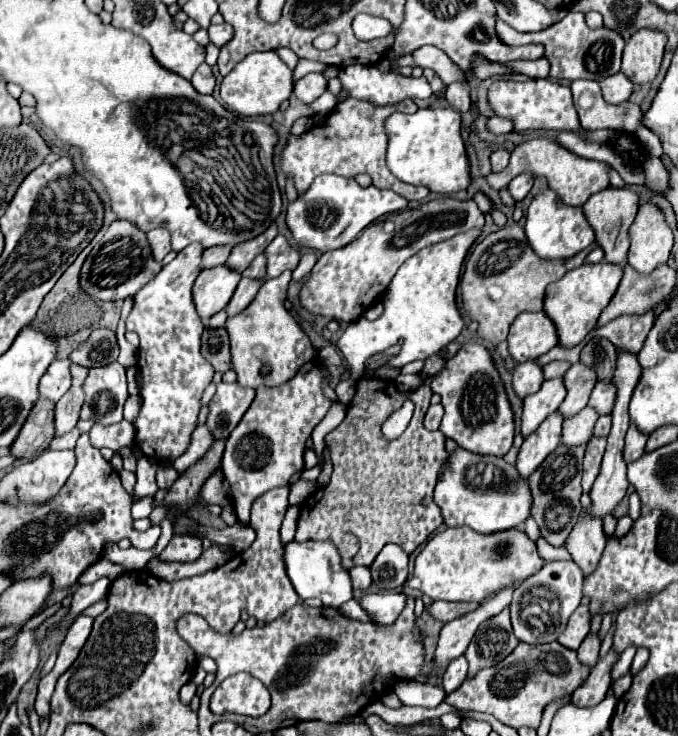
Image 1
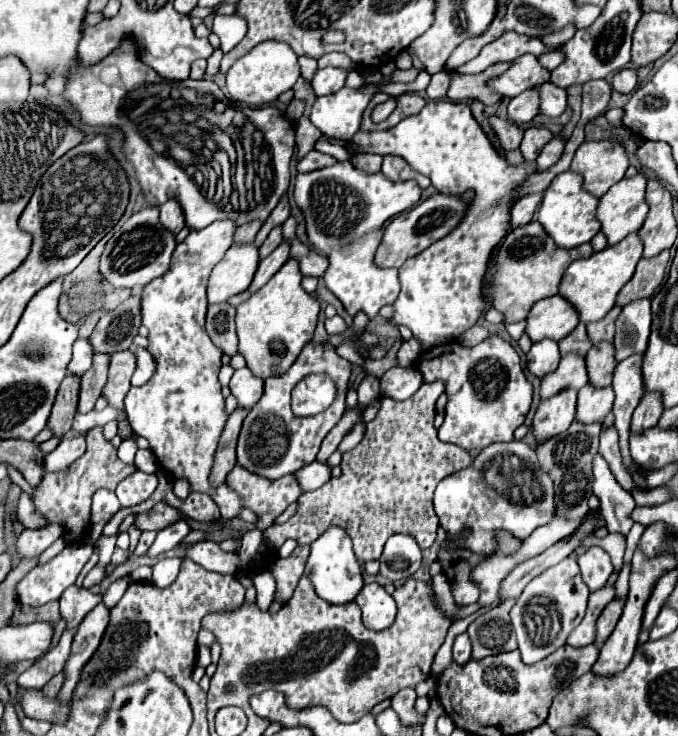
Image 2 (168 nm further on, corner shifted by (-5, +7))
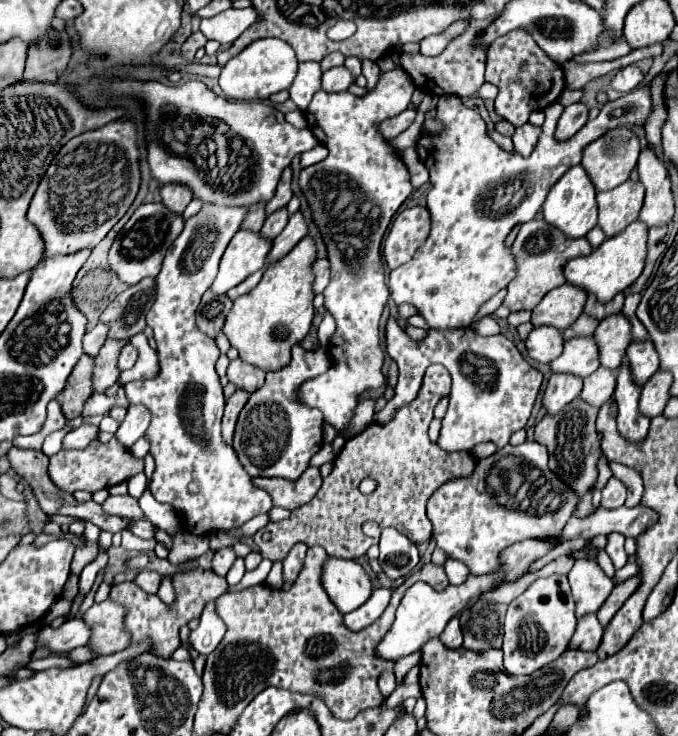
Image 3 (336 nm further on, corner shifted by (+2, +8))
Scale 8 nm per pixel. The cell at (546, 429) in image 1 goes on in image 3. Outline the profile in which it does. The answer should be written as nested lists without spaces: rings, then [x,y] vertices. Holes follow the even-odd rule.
[[[551,374],[545,396],[543,396],[543,406],[547,408],[547,412],[559,412],[573,398],[579,396],[581,388],[583,388],[583,378],[579,378],[579,376]]]

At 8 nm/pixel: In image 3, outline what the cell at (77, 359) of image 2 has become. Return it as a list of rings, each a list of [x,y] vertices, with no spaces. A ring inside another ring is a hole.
[[[99,322],[91,332],[87,332],[87,336],[83,338],[83,350],[85,350],[85,354],[95,356],[101,350],[101,346],[105,344],[107,334],[109,334],[109,326],[103,324],[103,322]]]

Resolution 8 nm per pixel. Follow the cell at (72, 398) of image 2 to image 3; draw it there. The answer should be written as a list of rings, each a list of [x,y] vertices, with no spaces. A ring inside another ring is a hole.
[[[83,354],[79,364],[75,366],[75,370],[71,372],[63,392],[59,392],[59,396],[57,396],[67,420],[77,418],[83,410],[83,404],[93,394],[93,384],[91,384],[93,366],[95,366],[95,360],[87,354]]]

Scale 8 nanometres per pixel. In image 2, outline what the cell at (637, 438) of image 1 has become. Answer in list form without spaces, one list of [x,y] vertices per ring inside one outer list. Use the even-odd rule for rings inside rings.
[[[644,393],[640,399],[634,415],[632,415],[632,433],[644,433],[646,429],[656,427],[660,415],[662,415],[662,401],[658,401],[658,393]]]

